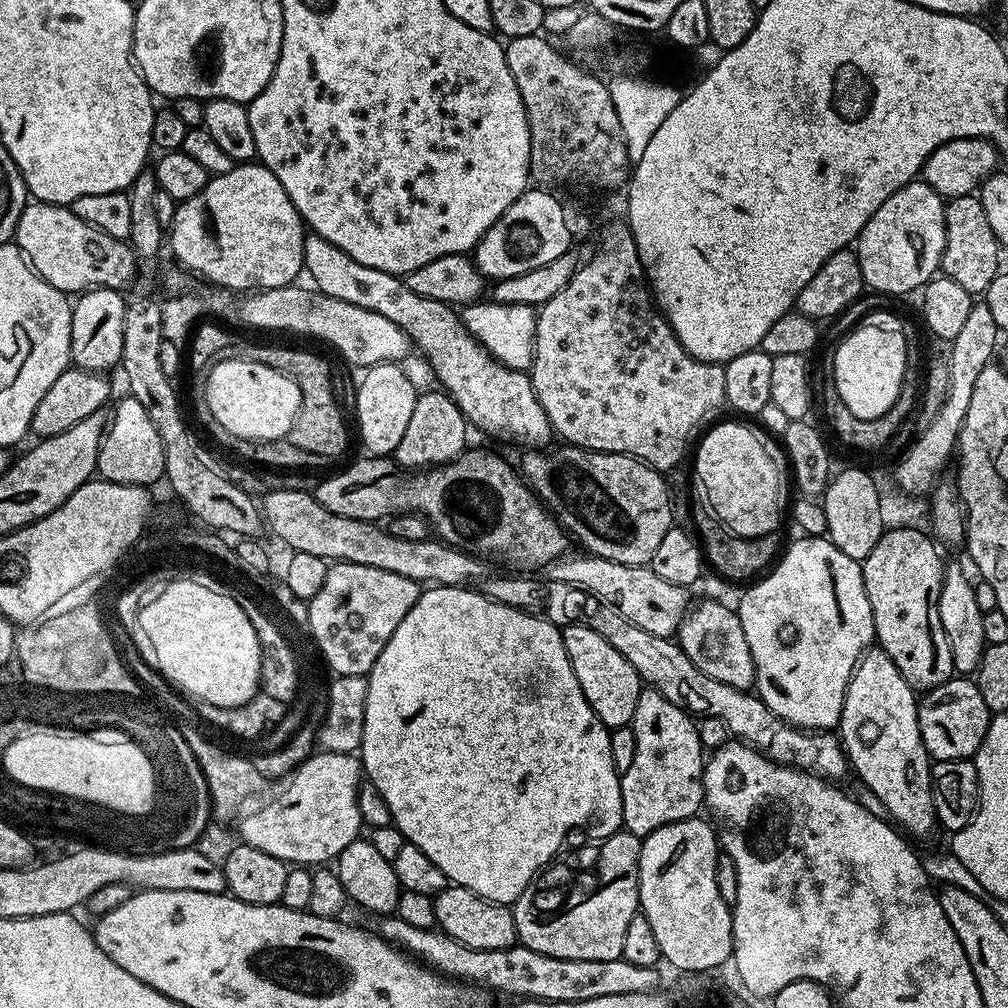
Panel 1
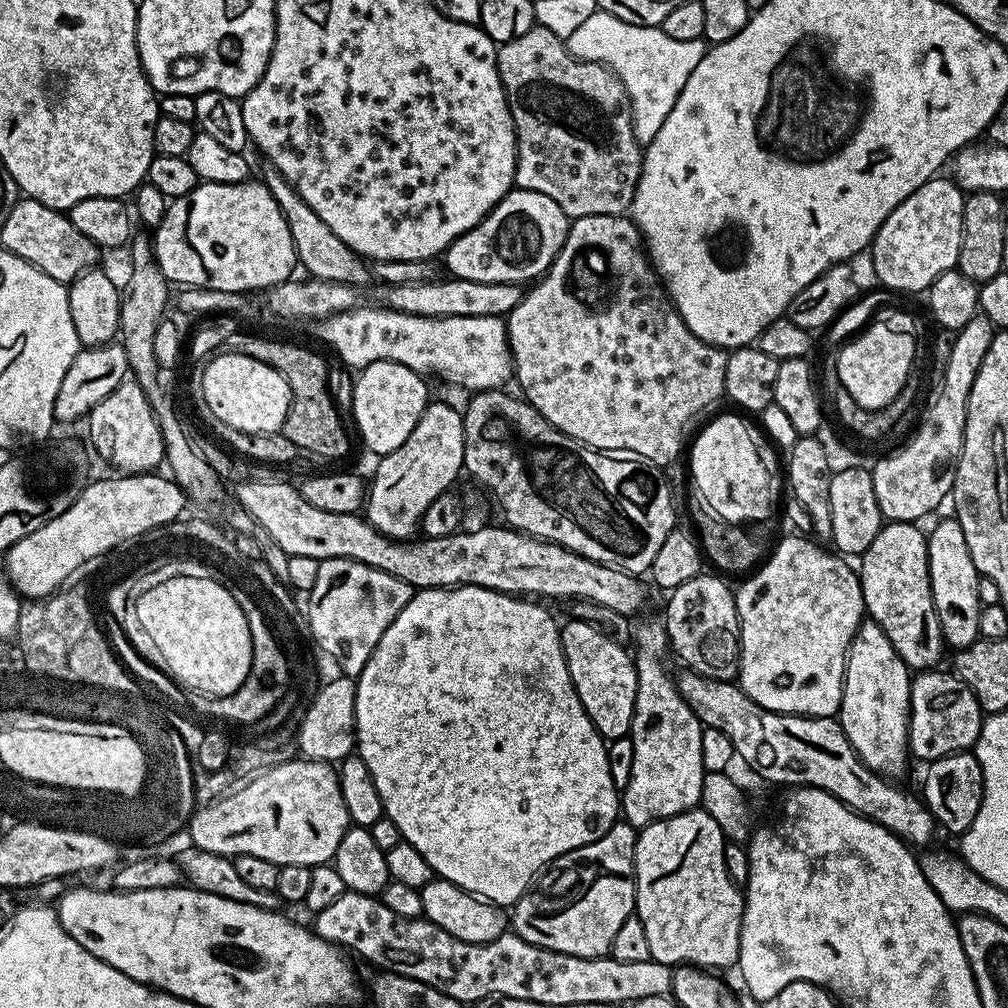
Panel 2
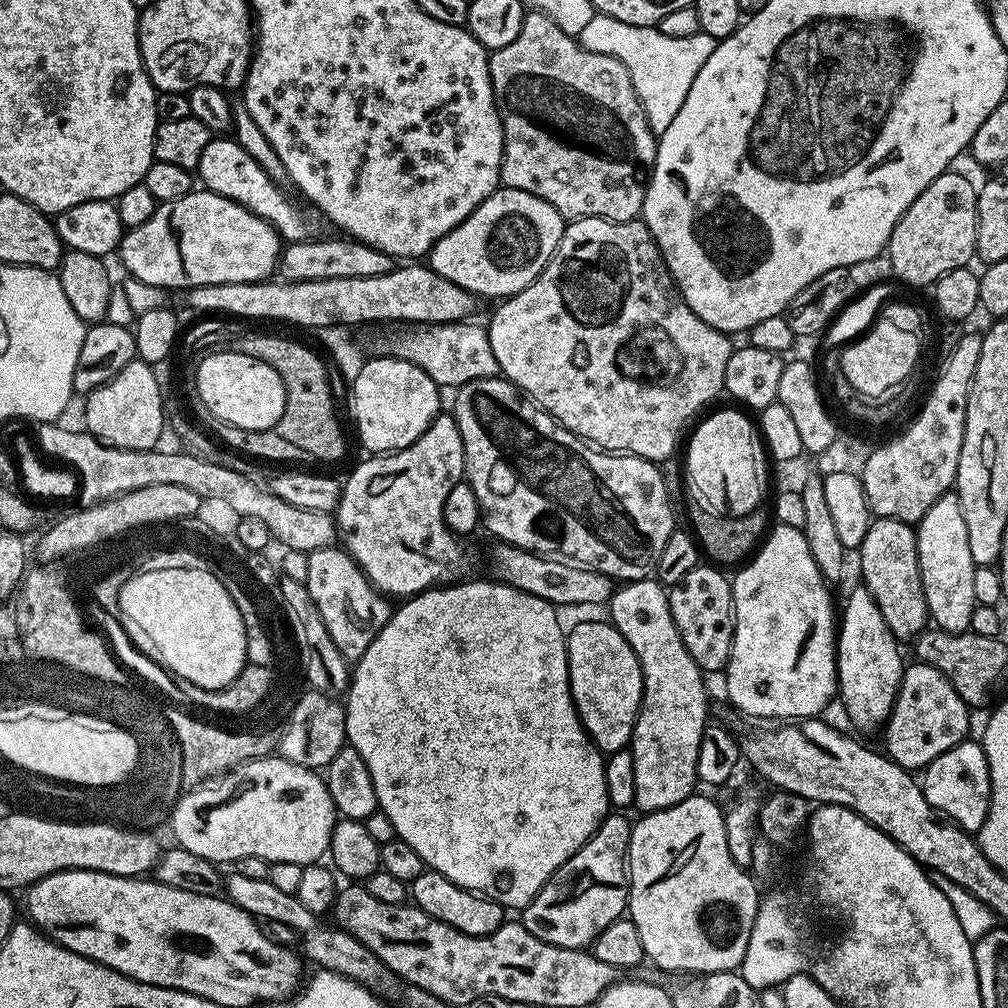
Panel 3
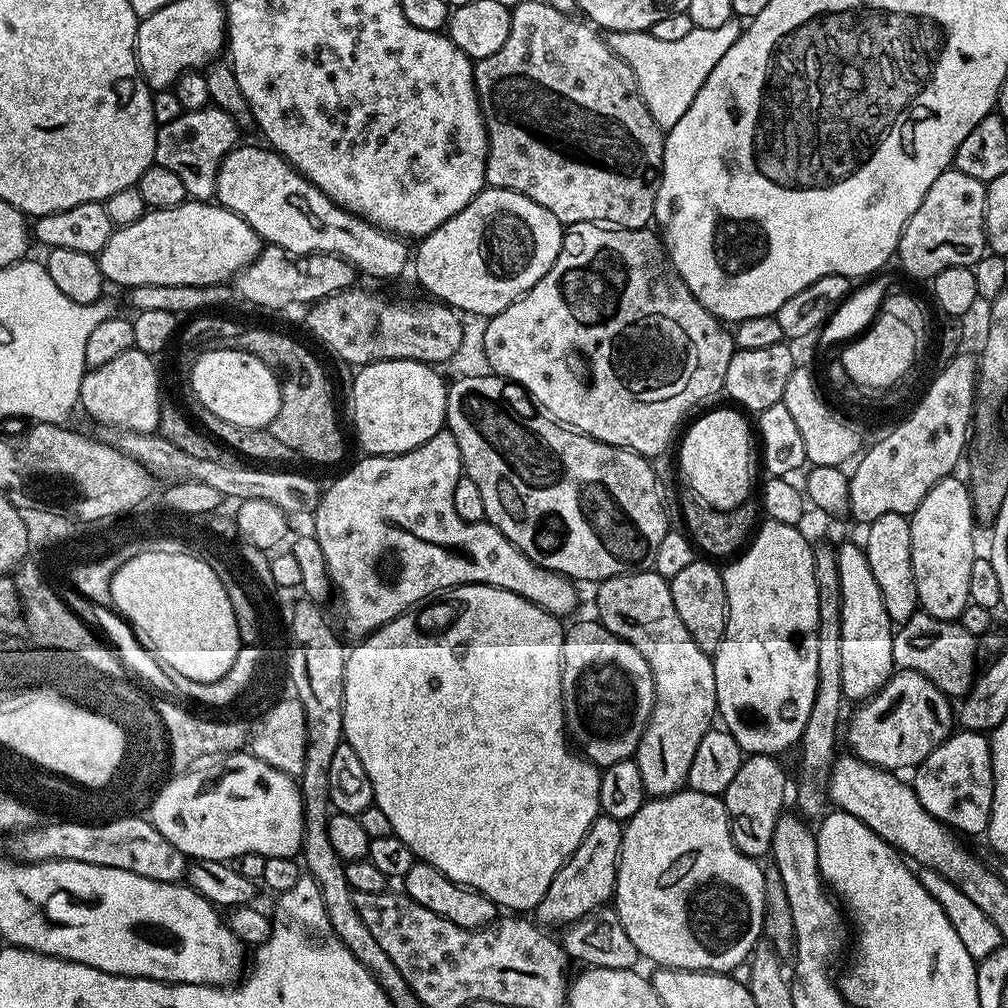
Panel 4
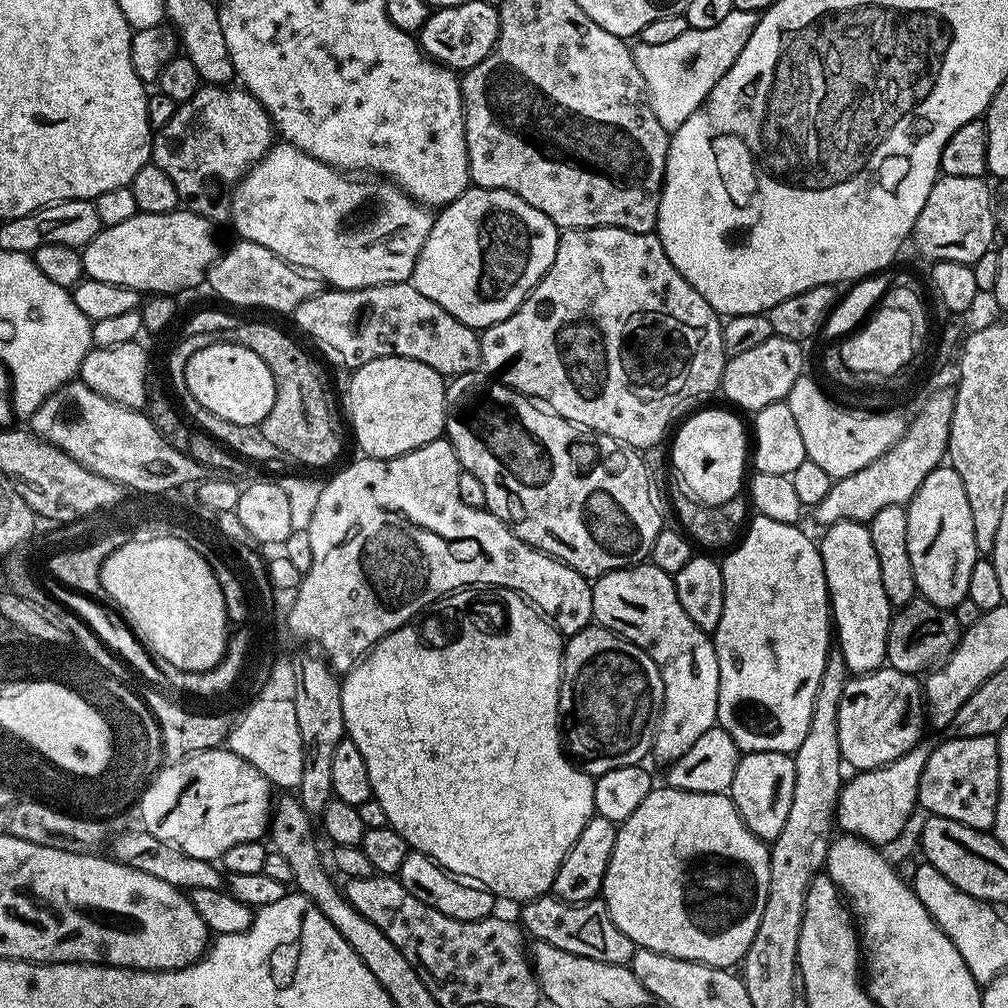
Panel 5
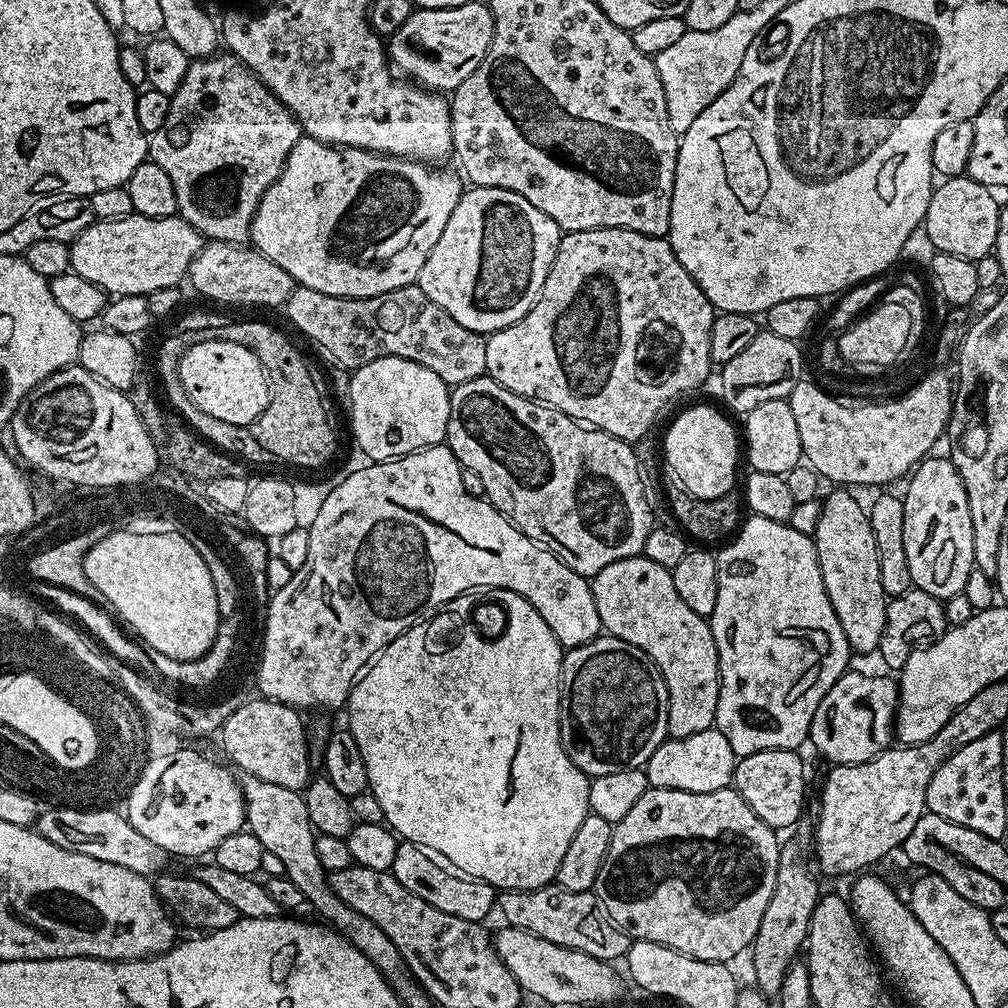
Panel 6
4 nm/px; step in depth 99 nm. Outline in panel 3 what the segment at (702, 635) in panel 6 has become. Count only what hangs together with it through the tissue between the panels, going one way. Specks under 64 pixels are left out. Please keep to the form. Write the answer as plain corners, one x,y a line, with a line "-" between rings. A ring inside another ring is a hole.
655,578
629,580
612,593
610,623
626,638
640,663
644,693
630,751
634,758
635,807
647,814
678,806
697,791
698,746
710,723
705,673
690,658
690,650
674,626
665,585

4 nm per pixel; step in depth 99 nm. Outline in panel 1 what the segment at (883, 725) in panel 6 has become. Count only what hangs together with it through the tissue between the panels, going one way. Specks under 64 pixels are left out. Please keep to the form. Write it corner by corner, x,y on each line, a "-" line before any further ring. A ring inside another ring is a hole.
953,678
942,682
923,693
918,700
918,726
922,742
933,761
975,757
986,738
989,719
986,701
972,678

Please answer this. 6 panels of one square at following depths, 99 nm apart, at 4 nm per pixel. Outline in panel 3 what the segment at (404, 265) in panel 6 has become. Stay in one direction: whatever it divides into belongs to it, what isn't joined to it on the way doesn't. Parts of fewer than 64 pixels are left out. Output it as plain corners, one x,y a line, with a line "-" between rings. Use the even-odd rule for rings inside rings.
235,138
209,139
206,150
202,150
198,180
204,183
201,185
207,191
230,198
267,220
285,241
306,240
313,235
312,224
308,221
309,209
299,199
291,200
284,193
285,189
272,181
270,174
266,174
266,170
262,170
246,150
242,150

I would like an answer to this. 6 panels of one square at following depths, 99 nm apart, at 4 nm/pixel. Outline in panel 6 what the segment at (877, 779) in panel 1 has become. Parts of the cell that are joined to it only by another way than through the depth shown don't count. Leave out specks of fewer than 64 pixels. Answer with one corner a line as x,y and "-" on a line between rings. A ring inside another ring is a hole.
832,491
836,492
823,497
814,533
822,582
826,586
830,606
834,606
834,614
838,614
838,622
842,622
842,630
846,630
853,653
875,653
886,626
889,597
884,595
882,574
878,574
878,546
874,542
874,530
868,521
865,505
860,505
848,493
851,491

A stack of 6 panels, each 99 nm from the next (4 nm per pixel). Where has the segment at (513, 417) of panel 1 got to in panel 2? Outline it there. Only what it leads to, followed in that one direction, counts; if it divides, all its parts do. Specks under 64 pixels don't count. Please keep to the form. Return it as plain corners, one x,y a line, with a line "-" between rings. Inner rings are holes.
265,163
264,166
262,183
270,190
274,202
278,202
290,226
290,238
294,238
294,250
299,267
305,268
308,271
305,273
313,280
357,286
363,286
370,280
369,265
357,256
354,250
350,250
350,246
346,246
346,242
342,242
342,238
338,238
338,234
334,234
334,230
330,230
330,226
326,226
326,222
322,222
318,214
314,214
314,210
310,210
310,206
306,206
306,202
298,195
292,184
272,163

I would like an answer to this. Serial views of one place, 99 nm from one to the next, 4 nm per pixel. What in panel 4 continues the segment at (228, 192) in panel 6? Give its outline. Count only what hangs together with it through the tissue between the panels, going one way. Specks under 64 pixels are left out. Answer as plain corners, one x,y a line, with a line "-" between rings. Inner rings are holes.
209,106
193,112
181,111
174,122
166,122
156,129
155,163
178,174
182,186
194,200
211,201
216,194
216,175
220,164
231,148
241,143
242,129
226,110

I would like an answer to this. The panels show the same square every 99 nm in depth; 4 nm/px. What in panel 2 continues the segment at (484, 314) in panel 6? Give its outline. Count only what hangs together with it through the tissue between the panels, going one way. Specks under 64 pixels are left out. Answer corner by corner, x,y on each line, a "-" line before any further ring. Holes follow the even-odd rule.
516,188
506,193
502,202
490,210
490,214
478,226
462,234
443,253
442,264
457,280
470,282
510,282
520,284
524,280
535,281
547,272
552,260
568,237
570,218
546,194
534,190

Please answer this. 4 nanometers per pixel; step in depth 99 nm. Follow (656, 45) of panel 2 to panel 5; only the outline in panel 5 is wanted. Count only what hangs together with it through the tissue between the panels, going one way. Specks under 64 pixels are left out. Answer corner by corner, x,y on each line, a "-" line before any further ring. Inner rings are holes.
733,8
718,26
710,26
706,30
688,27
670,42
661,42
658,46
641,44
631,45
632,57
638,66
638,74
642,74
644,85
648,91
648,101
654,110
654,116
668,133
674,133
699,110
707,100
710,90
734,66
734,58
742,54
742,46
750,42
750,34
756,29
757,13
750,10

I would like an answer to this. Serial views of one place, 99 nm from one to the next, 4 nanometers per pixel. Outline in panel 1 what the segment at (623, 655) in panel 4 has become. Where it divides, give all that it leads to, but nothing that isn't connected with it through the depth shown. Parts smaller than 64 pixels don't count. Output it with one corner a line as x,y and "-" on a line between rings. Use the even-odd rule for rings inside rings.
565,624
562,635
574,678
578,678
578,686
582,686
582,694
586,694
586,702
590,702
594,714
598,714
609,730
629,727
642,691
642,681
634,666
630,666
630,662
626,662
626,658
622,658
606,638
602,638
602,634
586,626

